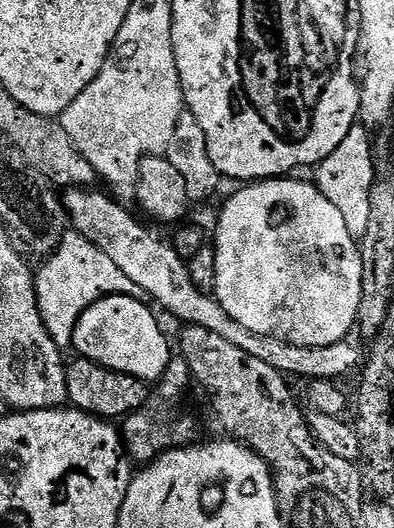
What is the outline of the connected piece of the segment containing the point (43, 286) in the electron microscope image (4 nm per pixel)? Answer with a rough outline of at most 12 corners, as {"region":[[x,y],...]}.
{"region":[[66,231],[35,272],[47,334],[65,350],[104,296],[146,294],[103,250]]}

